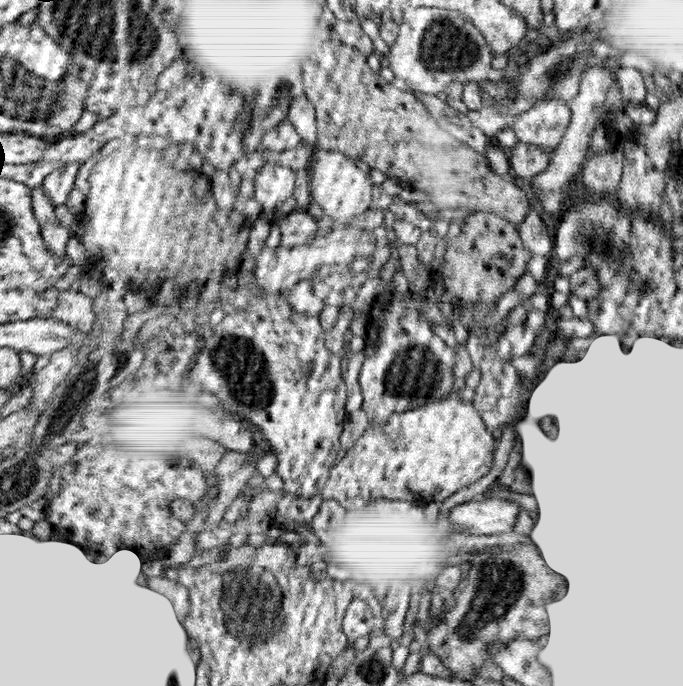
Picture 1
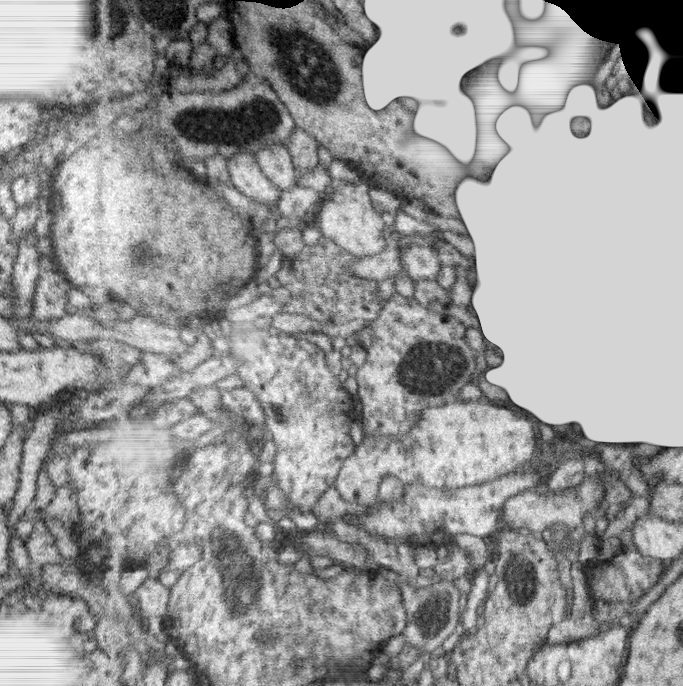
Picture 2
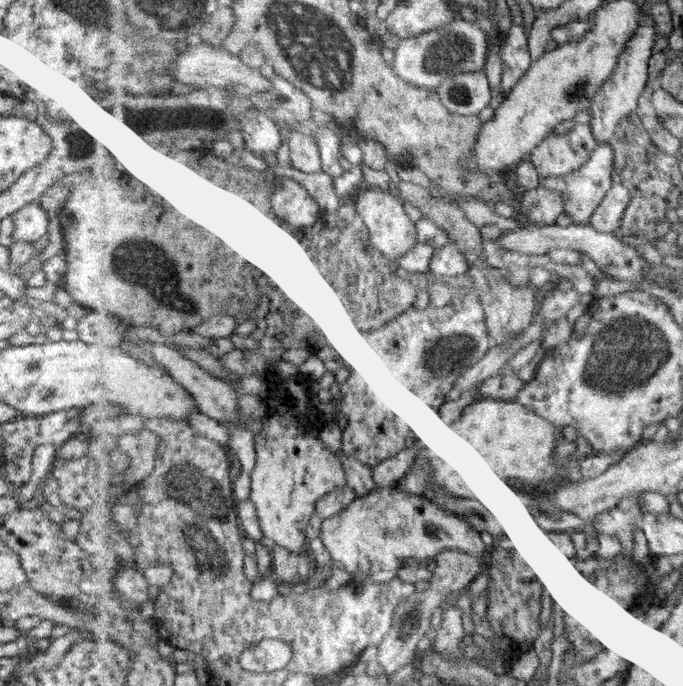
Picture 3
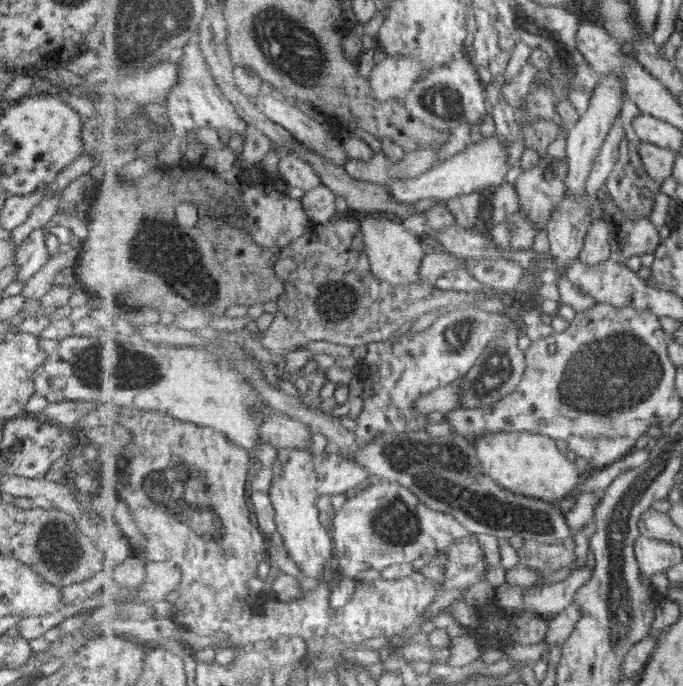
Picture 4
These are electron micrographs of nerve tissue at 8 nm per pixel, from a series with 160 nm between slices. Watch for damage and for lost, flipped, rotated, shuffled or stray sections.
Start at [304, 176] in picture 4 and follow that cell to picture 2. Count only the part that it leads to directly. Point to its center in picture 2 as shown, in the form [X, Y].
[276, 162]

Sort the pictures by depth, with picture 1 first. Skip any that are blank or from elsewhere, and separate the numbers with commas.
1, 2, 3, 4

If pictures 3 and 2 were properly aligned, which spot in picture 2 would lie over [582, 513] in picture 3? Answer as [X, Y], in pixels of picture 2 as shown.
[573, 517]

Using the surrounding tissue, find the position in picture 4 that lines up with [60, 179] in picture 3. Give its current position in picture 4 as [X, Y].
[67, 171]

